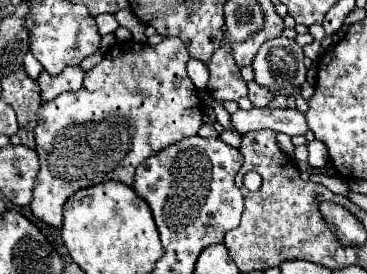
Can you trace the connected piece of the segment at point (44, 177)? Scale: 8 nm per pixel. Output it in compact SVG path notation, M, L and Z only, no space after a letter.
M164 38L158 46L134 40L118 42L110 48L100 64L86 72L84 84L78 92L64 92L38 108L38 126L34 136L40 172L36 176L34 198L30 202L30 210L38 220L50 226L62 226L62 206L76 190L108 180L132 186L134 170L144 160L186 136L198 134L204 112L194 110L200 104L200 98L186 72L188 60L188 50L180 38Z

